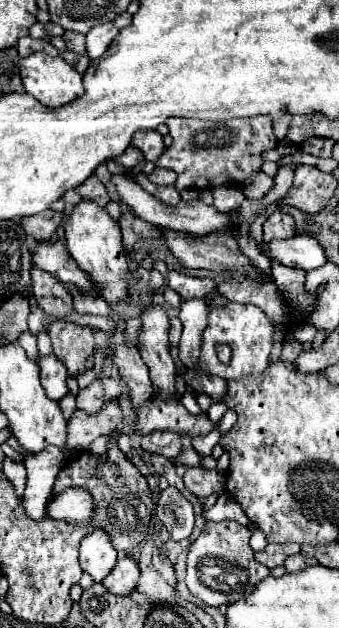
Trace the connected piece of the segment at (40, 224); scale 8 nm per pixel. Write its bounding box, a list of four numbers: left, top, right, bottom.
[23,210,63,242]

